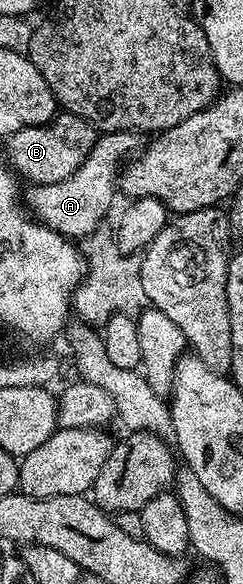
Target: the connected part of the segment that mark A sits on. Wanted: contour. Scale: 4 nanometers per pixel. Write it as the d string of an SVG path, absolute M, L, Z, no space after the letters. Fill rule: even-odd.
M106 131L97 138L90 157L66 181L54 185L41 183L29 186L23 192L22 203L37 223L45 223L59 235L73 241L85 239L90 233L101 230L104 218L112 207L112 198L118 195L118 172L129 157L141 150L141 136L134 131Z

